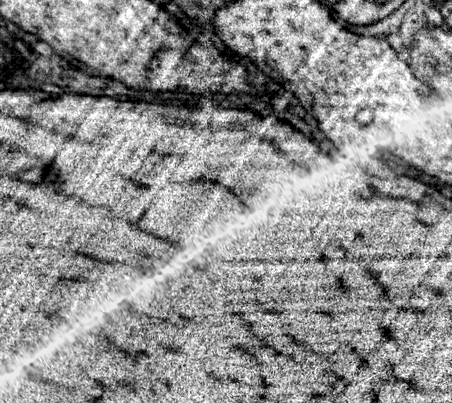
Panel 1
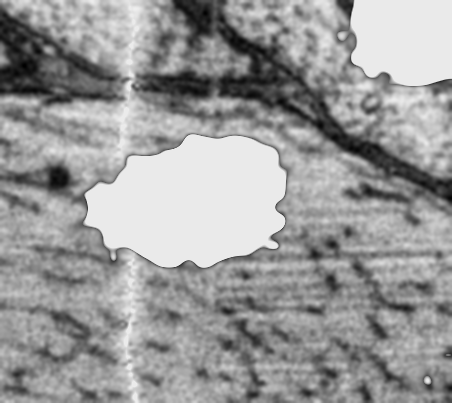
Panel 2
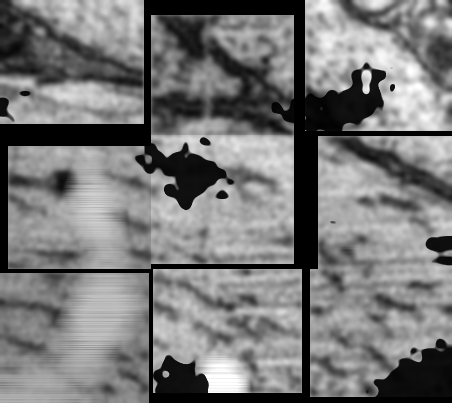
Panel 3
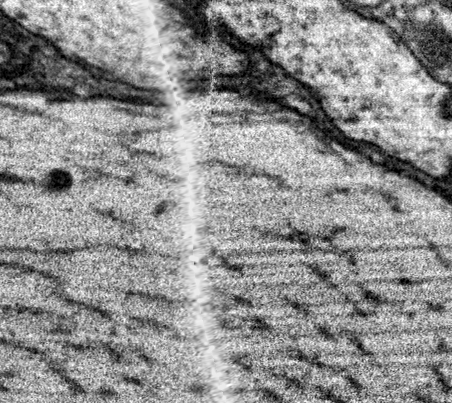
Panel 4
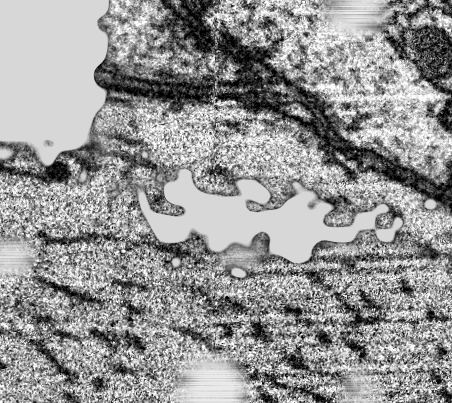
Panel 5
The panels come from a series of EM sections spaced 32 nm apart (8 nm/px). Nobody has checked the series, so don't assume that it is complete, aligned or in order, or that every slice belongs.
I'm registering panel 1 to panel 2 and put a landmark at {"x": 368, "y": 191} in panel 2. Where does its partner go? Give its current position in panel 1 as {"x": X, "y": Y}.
{"x": 376, "y": 192}

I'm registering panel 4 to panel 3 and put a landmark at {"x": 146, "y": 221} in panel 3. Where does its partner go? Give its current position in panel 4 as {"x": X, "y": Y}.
{"x": 141, "y": 219}

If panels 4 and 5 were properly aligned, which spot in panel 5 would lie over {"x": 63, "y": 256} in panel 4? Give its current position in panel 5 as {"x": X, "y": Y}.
{"x": 61, "y": 247}

